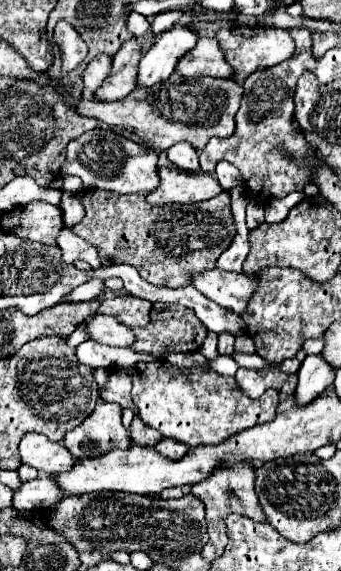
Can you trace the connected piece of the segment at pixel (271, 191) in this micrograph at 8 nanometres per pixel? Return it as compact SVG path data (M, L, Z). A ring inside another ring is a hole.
M306 28L290 30L296 42L296 54L272 68L256 70L244 80L242 104L236 114L236 132L228 140L212 138L200 152L200 168L204 172L214 172L220 160L234 164L246 182L246 188L260 200L284 198L288 192L302 190L310 184L310 170L298 162L316 160L316 150L306 142L302 132L294 124L294 88L296 80L310 68L314 68L316 58L312 56L312 34ZM292 154L296 162L286 156Z

